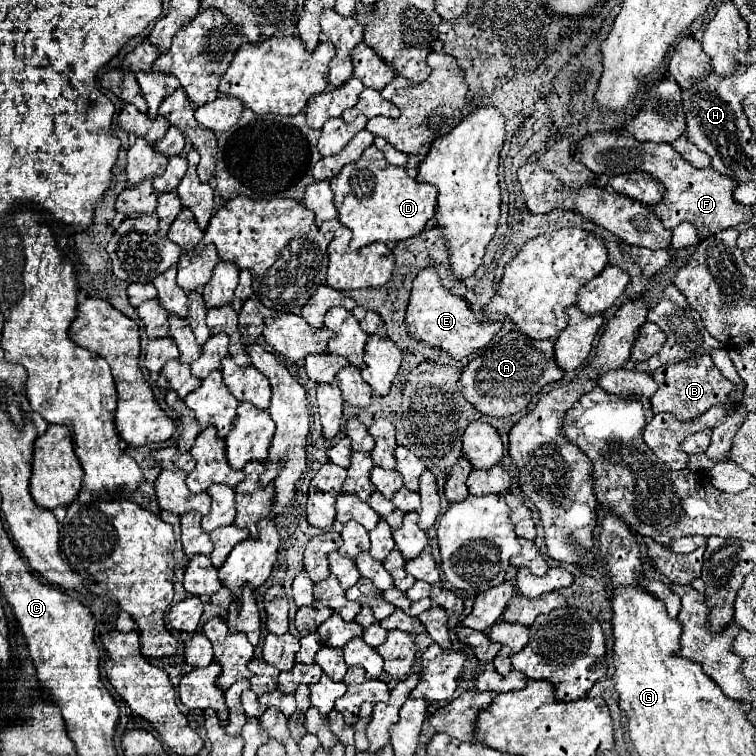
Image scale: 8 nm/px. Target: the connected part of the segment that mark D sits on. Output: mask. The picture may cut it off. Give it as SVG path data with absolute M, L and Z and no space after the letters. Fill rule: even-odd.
M376 146L366 148L360 160L342 168L330 180L330 188L338 208L338 220L352 230L352 250L374 242L400 242L420 234L434 216L438 196L434 186L410 178L404 168L390 166Z

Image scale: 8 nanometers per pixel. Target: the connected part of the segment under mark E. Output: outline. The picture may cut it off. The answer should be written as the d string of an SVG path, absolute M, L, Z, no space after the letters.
M434 266L424 268L414 280L410 304L406 310L406 324L410 334L414 334L418 340L422 340L428 346L438 346L446 350L448 354L452 354L454 360L460 360L470 352L486 346L502 326L498 322L476 320L470 304L464 298L444 288L442 278L438 276L438 270Z

